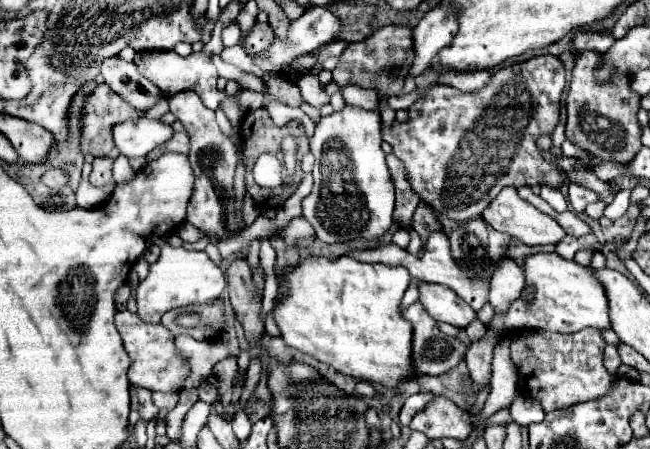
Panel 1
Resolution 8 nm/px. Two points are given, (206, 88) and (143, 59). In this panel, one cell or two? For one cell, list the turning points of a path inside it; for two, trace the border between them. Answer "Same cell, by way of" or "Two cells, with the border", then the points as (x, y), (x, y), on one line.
Same cell, by way of (202, 77)

